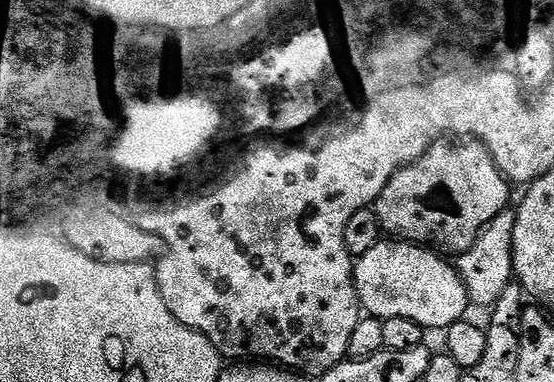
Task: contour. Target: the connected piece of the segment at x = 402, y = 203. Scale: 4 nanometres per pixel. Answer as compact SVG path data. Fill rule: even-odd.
M436 140L416 162L413 162L412 165L403 165L400 167L392 179L386 184L384 191L376 198L374 209L380 221L380 229L385 235L391 236L393 239L401 242L414 242L422 246L427 246L428 249L437 251L444 256L459 256L465 254L466 251L471 248L474 240L478 240L478 236L484 231L486 224L490 224L490 220L494 220L494 216L501 214L509 205L508 188L510 188L509 180L505 178L503 172L496 166L492 154L481 141Z

